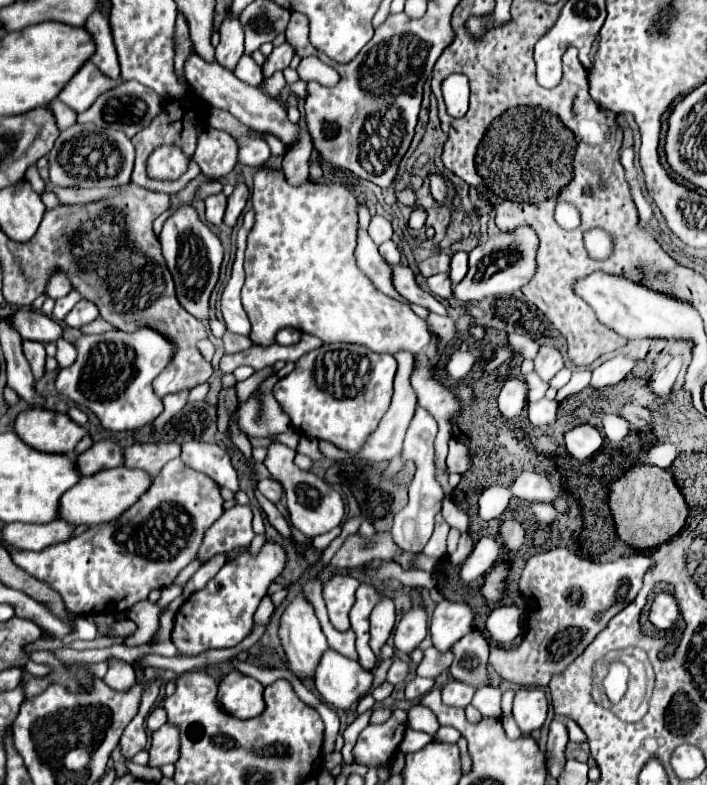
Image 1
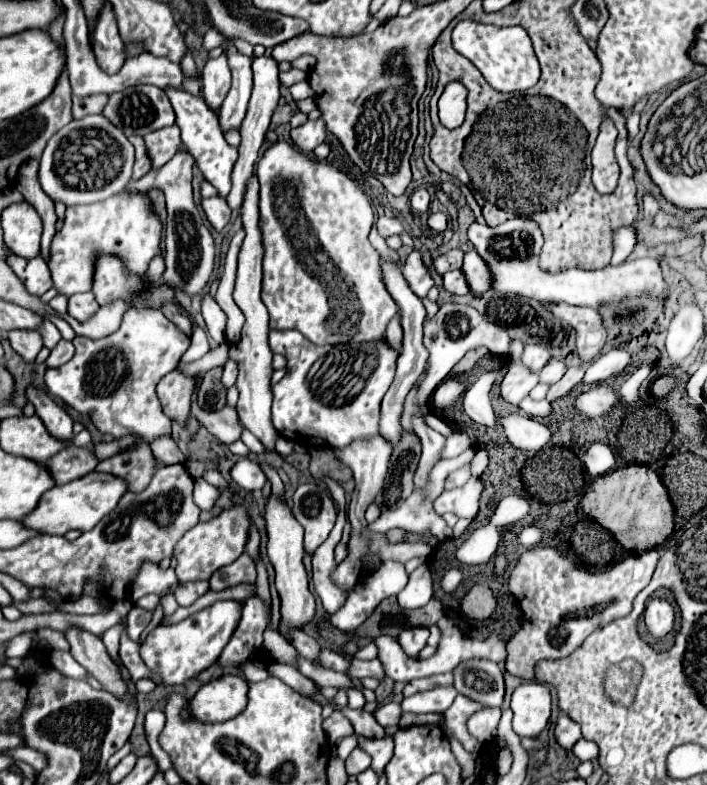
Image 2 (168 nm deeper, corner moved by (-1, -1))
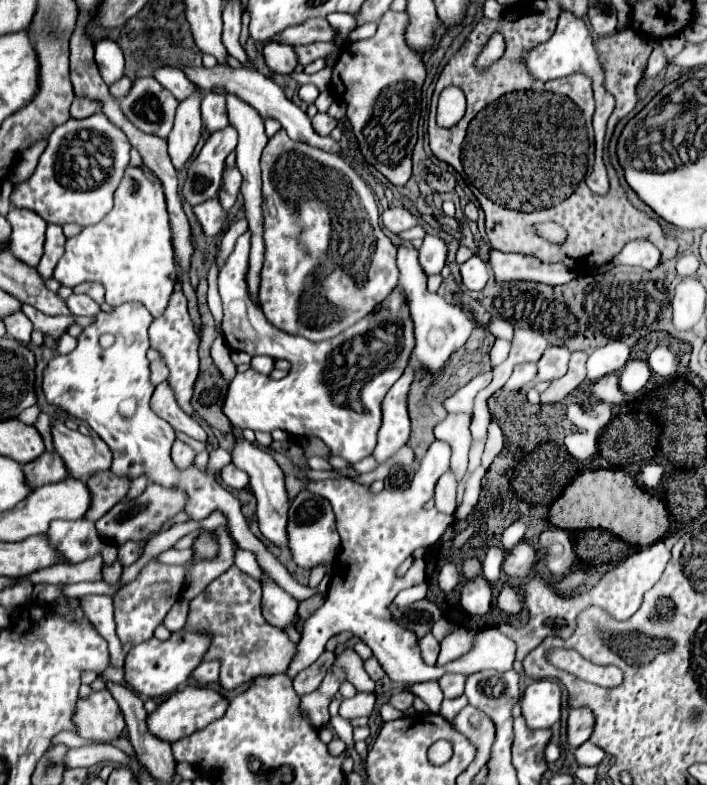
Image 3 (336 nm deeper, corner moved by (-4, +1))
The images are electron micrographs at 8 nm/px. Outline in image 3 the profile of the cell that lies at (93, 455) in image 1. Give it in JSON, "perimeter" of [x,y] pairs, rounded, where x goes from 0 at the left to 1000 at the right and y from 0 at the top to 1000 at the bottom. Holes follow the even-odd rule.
{"perimeter":[[[65,575],[54,585],[37,590],[34,603],[37,603],[40,615],[45,620],[82,615],[82,613],[96,608],[96,597],[93,597],[88,582],[82,577],[76,577],[76,575]]]}

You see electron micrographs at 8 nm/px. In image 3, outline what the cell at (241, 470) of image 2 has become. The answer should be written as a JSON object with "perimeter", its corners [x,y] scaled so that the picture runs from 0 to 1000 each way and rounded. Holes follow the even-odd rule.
{"perimeter":[[[328,590],[311,600],[311,608],[322,620],[331,620],[331,623],[348,623],[351,620],[351,603],[345,603],[342,597],[337,597]]]}

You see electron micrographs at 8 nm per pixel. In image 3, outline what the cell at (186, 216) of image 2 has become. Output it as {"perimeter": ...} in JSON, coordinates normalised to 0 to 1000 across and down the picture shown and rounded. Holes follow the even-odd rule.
{"perimeter":[[[277,118],[252,134],[246,164],[238,172],[238,195],[240,195],[240,203],[249,208],[252,218],[260,215],[283,177],[283,164],[286,164],[283,129],[286,129],[286,121]]]}

